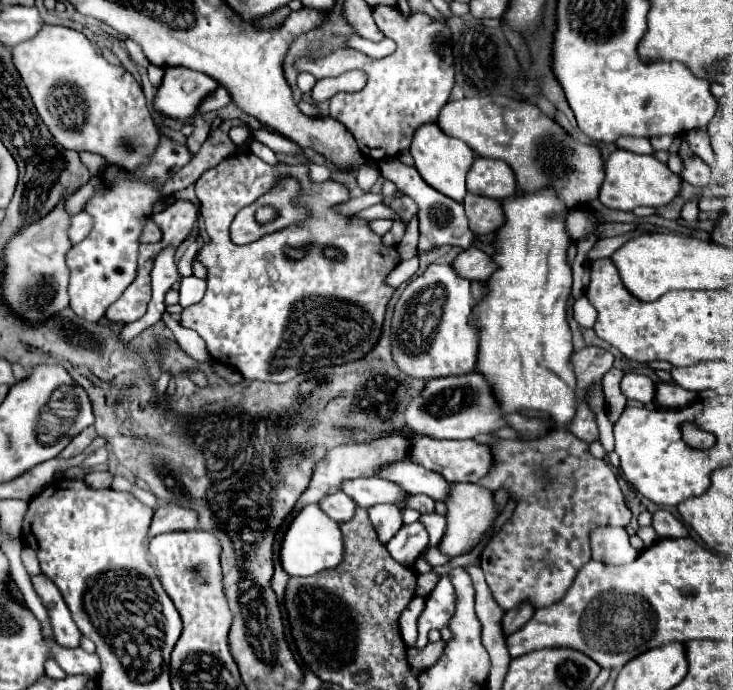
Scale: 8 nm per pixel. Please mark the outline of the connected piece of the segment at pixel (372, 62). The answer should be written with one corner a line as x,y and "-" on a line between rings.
374,5
372,17
378,29
398,43
396,53
386,59
372,59
362,53
338,49
324,59
300,57
294,61
294,69
298,73
312,73
316,79
338,77
352,69
362,69
370,77
370,83
356,95
334,95
330,99
330,117
344,123
354,135
364,159
382,161
408,149
420,125
438,123
438,113
454,87
454,59
450,29
446,29
444,19
434,19
422,11
404,15
396,5

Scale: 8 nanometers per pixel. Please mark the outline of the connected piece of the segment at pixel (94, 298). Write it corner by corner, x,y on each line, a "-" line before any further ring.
166,135
160,137
160,145
152,157
152,163
138,169
134,175
140,179
128,181
118,179
114,183
104,181
104,191
98,191
86,211
94,217
94,229
90,235
74,245
68,253
70,267
70,309
82,317
84,321
100,321
106,309
126,291
126,287
136,277
136,259
138,259
138,237
142,233
144,223
152,215
152,205
160,197
158,185
172,177
178,169
182,169
190,161
190,151
186,145
170,139

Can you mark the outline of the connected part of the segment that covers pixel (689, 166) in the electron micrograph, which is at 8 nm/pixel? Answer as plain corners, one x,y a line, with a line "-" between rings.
696,155
684,157
682,165
684,165
684,169
680,171
680,177
686,183
692,183
696,187
710,185
710,167
700,157
696,157

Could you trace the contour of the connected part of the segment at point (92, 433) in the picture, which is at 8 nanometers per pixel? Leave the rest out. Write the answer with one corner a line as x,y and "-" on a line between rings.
86,427
86,431
78,433
78,437
74,437
74,441
58,455
60,459
70,459
70,457
76,457
80,453
84,453
84,449
94,441
96,437
96,429
94,427

